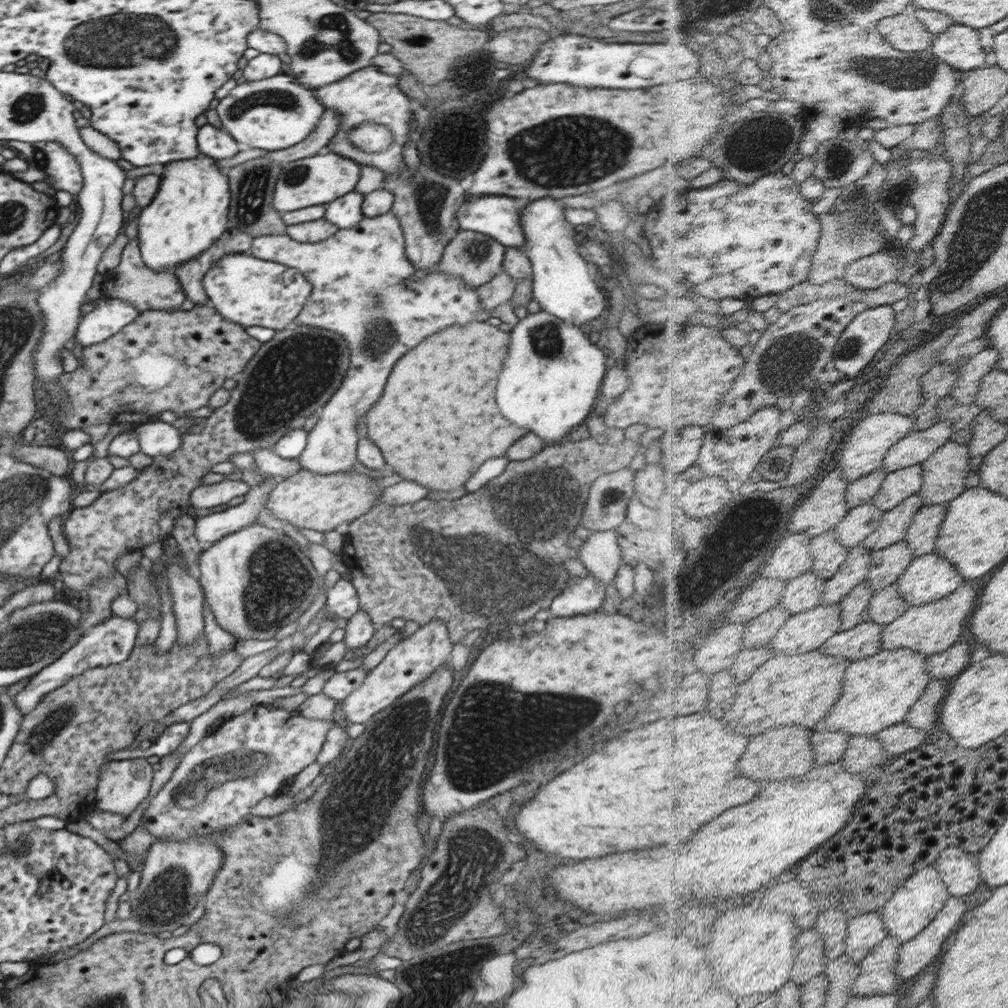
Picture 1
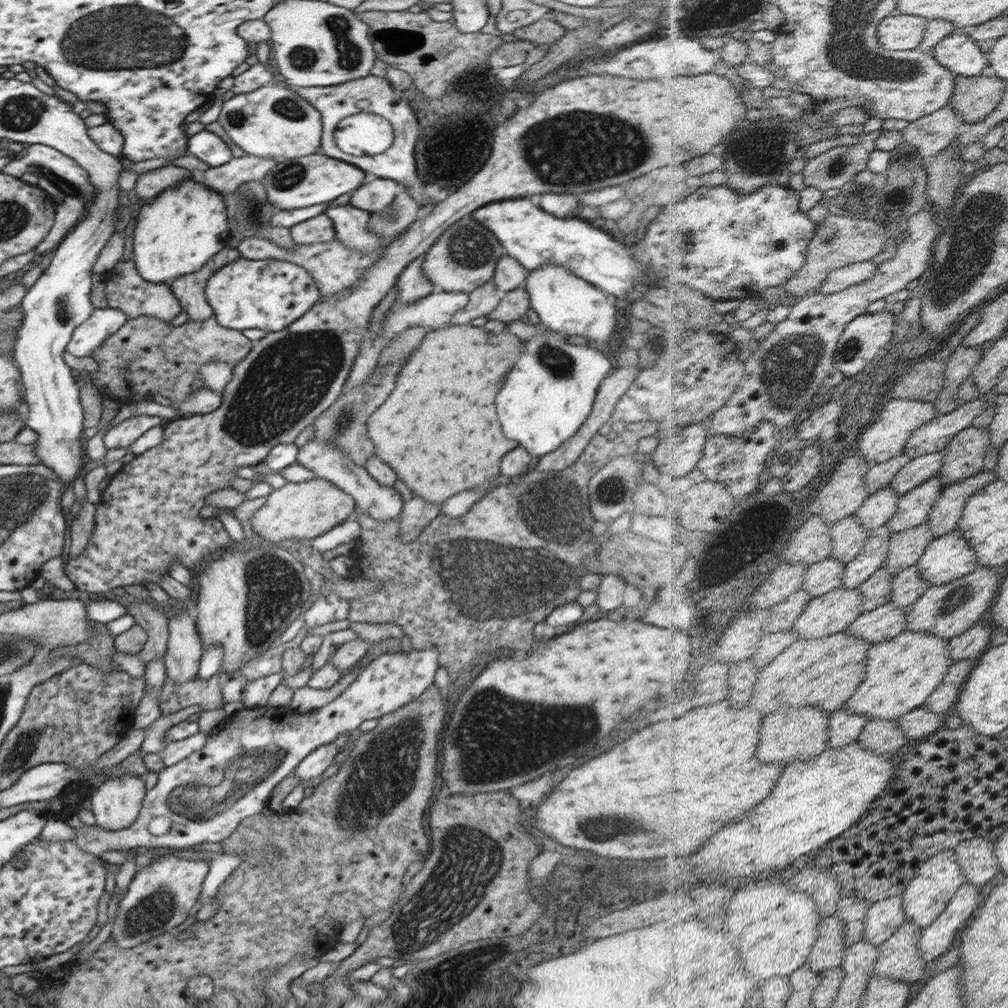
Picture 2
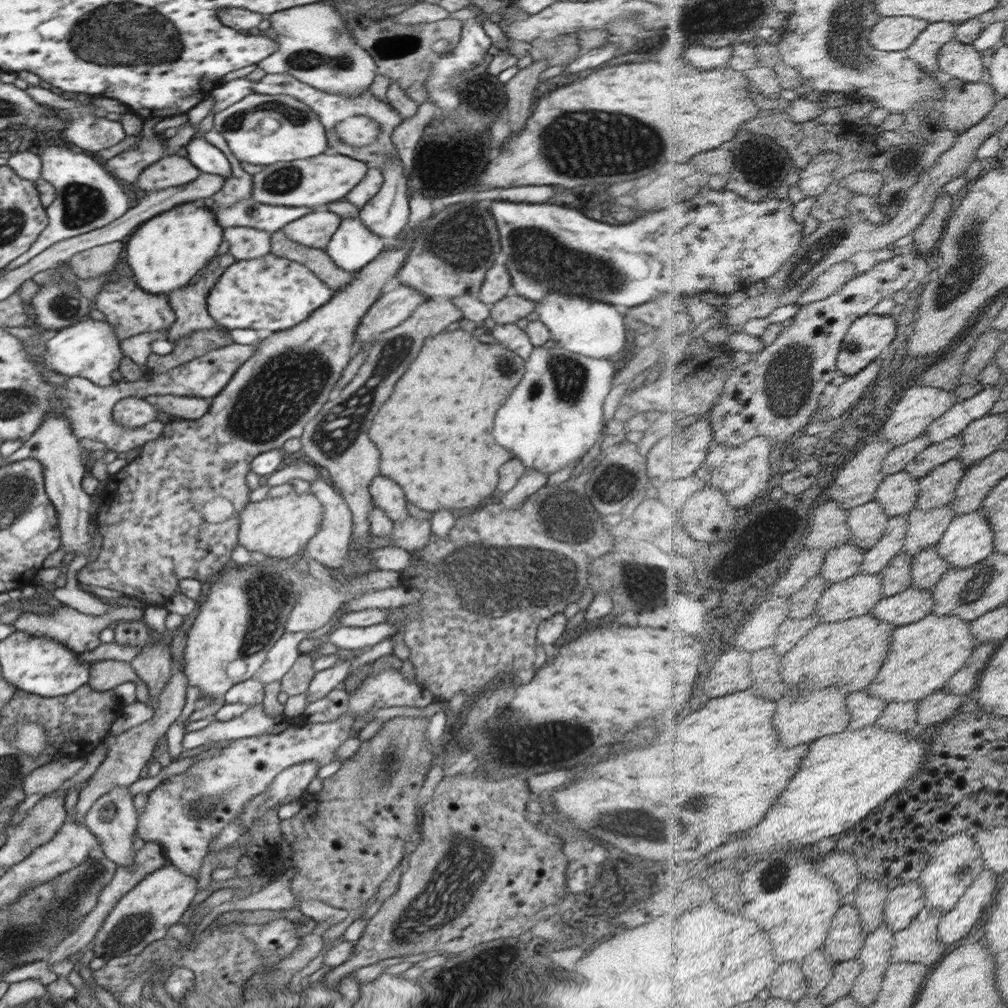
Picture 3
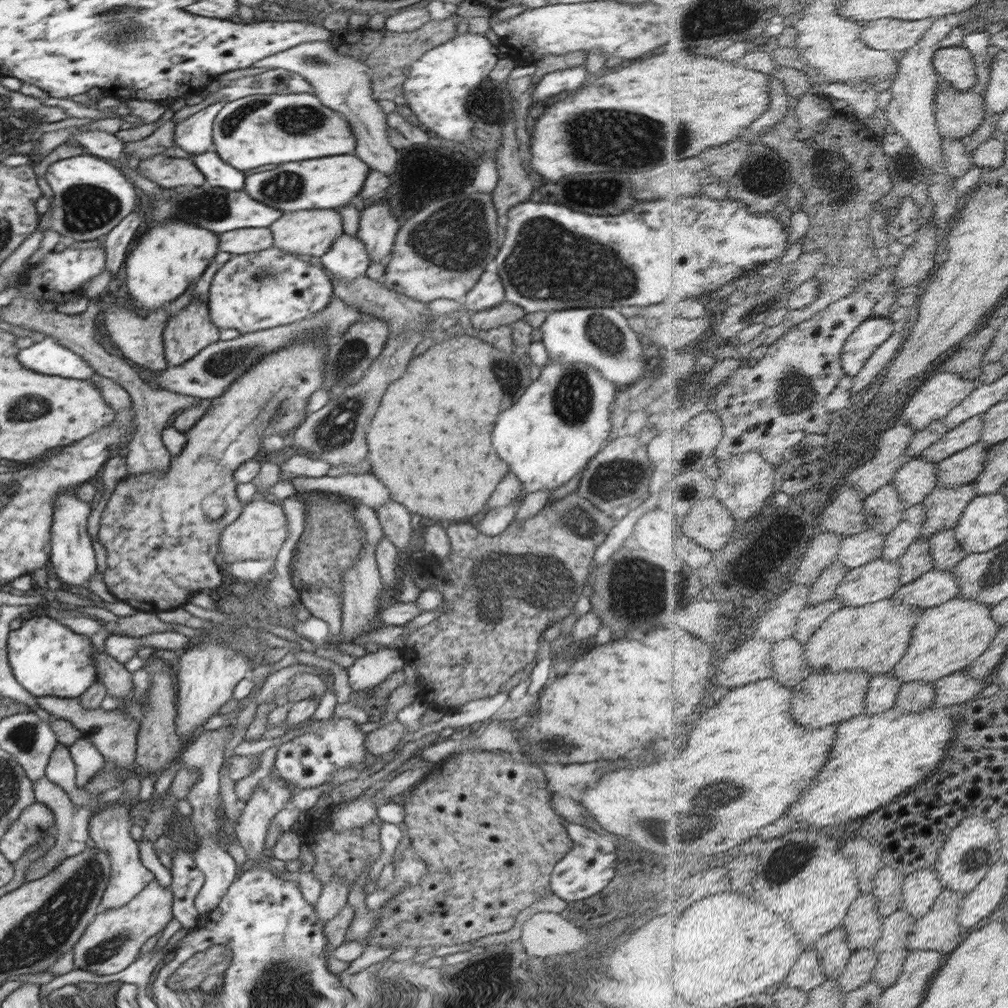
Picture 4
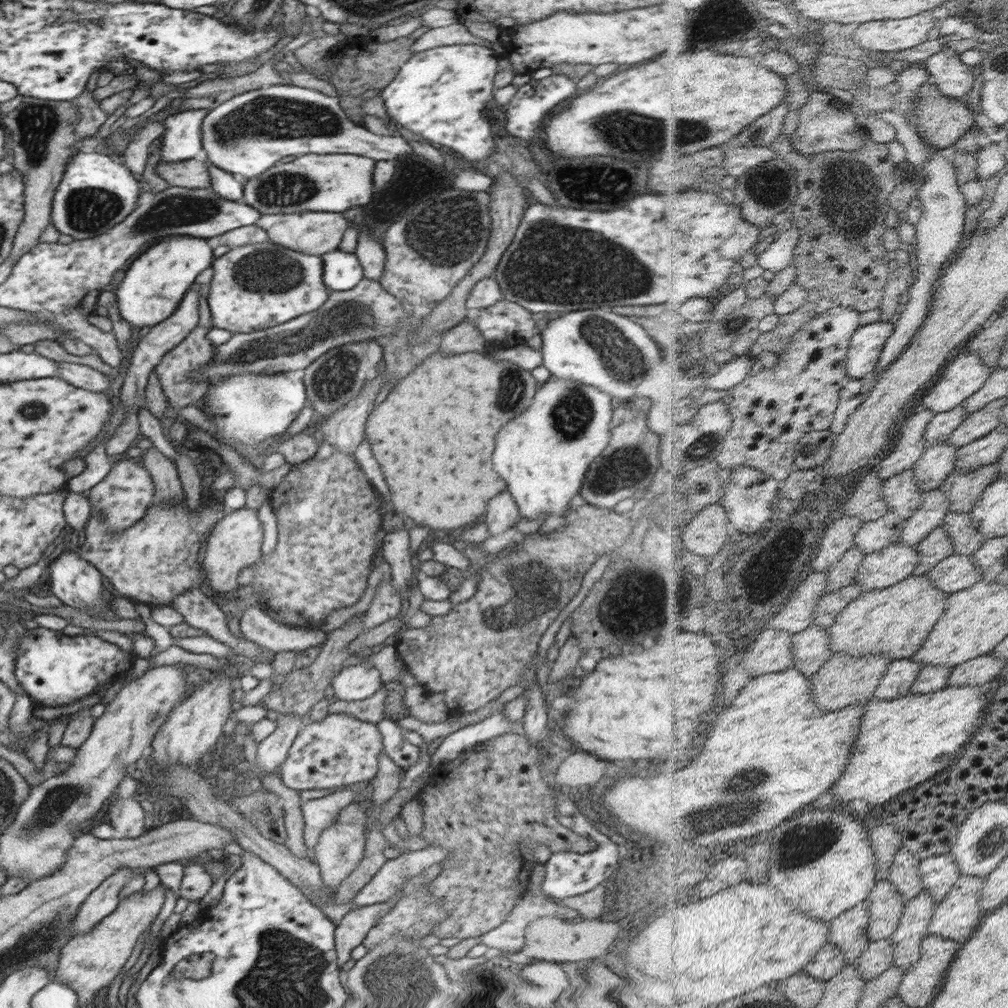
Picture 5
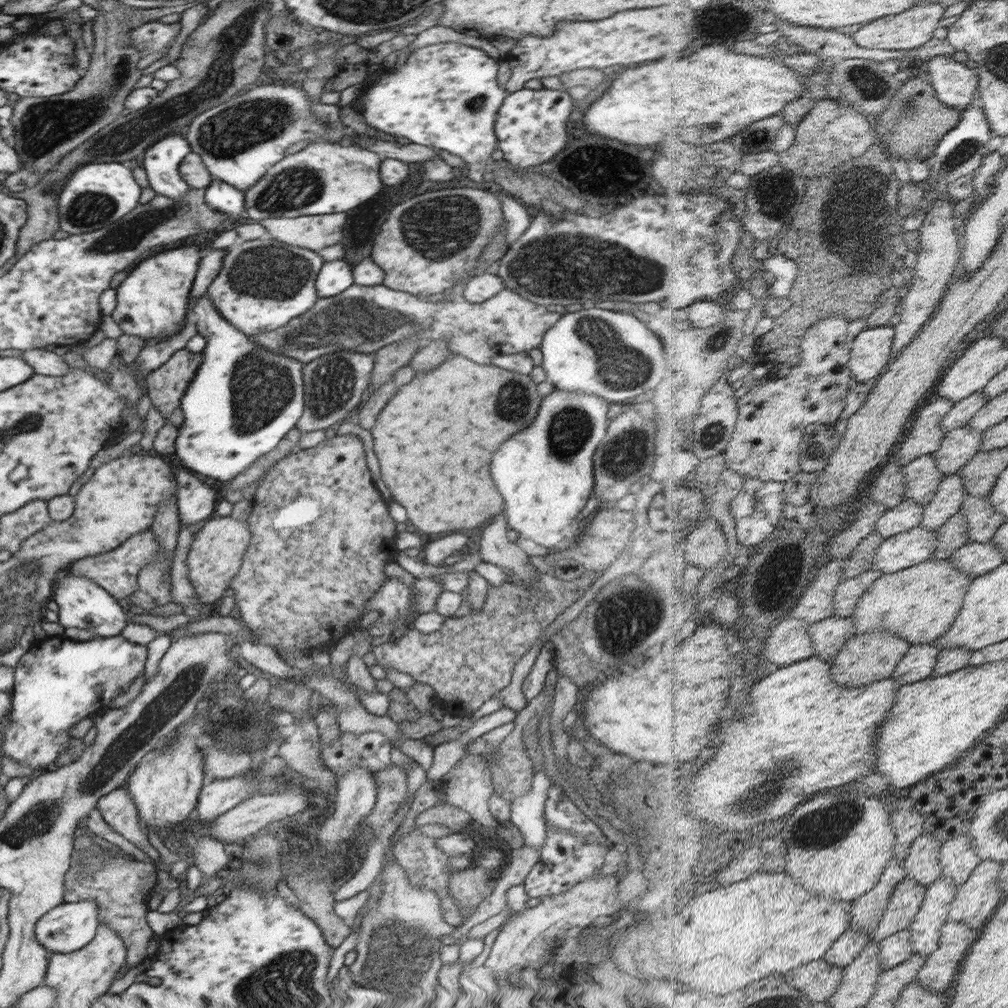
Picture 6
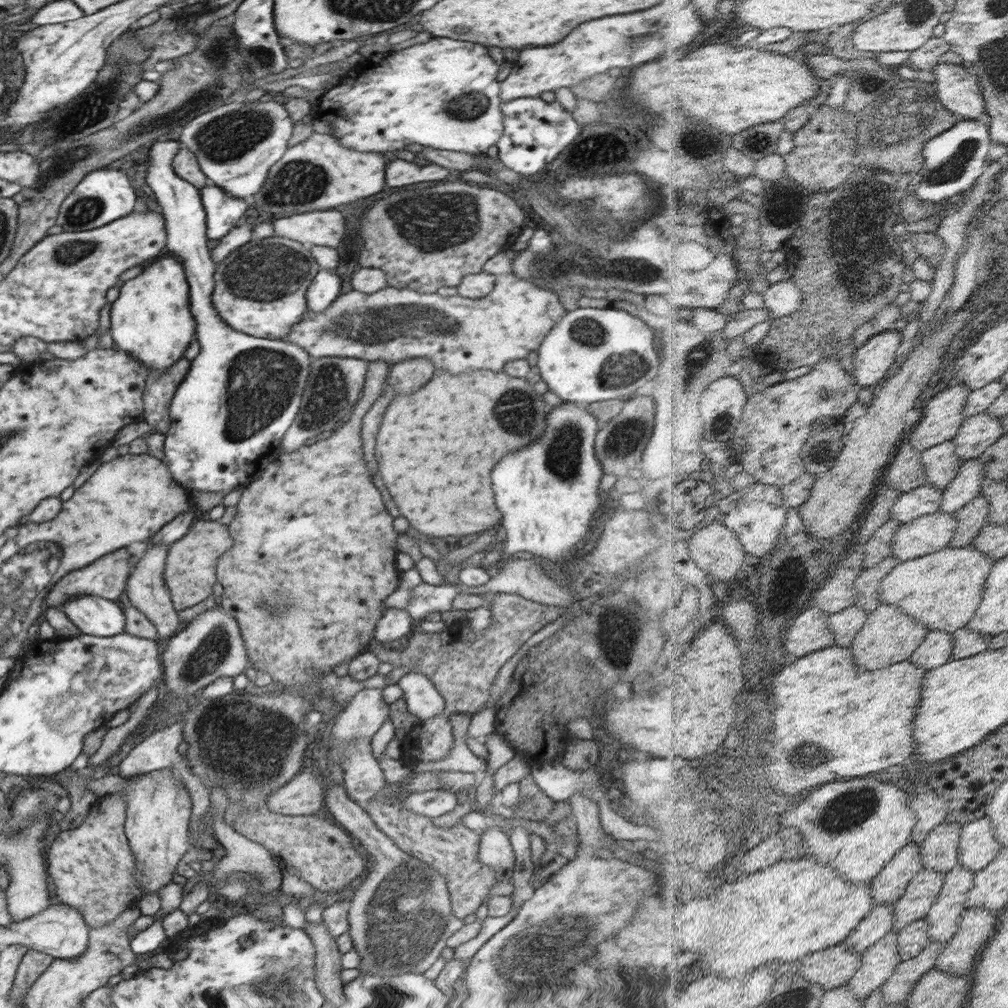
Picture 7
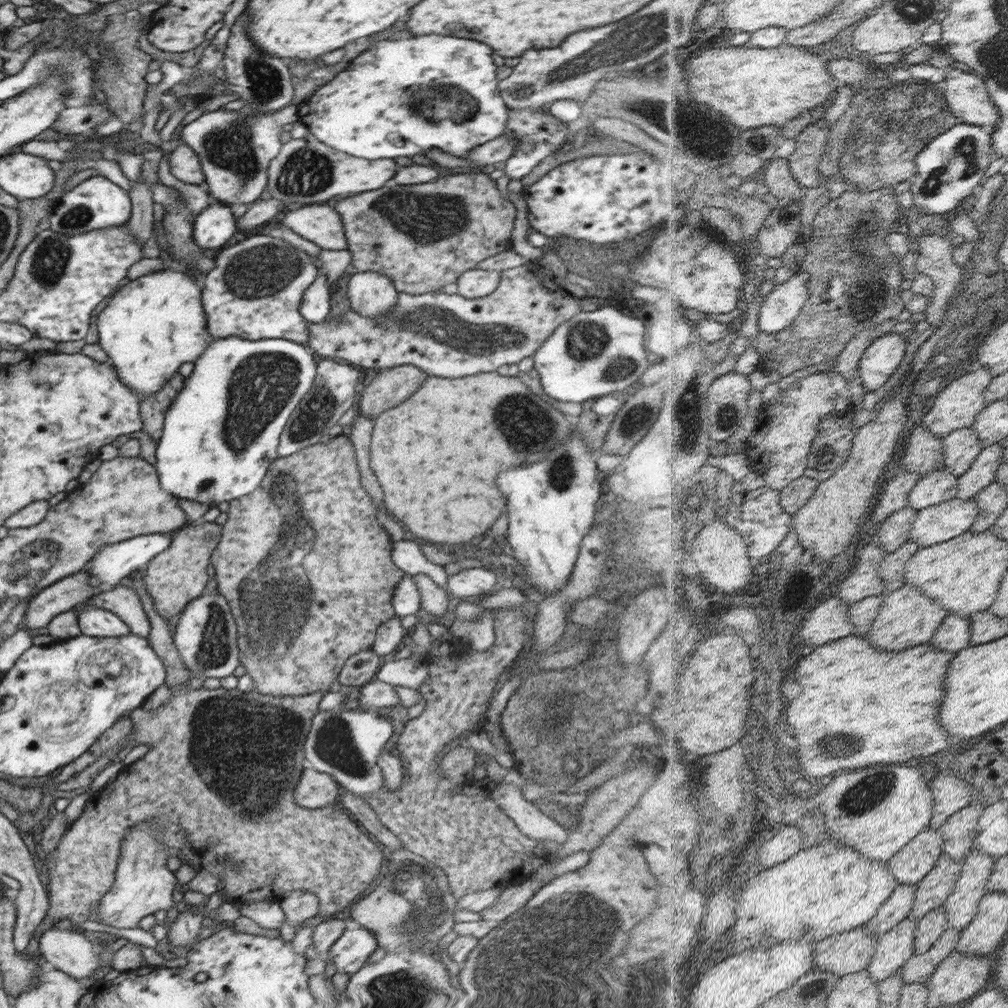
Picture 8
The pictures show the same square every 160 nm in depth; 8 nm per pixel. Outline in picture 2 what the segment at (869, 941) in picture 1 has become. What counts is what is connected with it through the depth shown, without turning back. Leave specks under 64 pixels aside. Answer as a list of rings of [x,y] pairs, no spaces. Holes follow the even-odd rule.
[[[905,893],[873,904],[866,919],[865,939],[882,946],[908,921]]]

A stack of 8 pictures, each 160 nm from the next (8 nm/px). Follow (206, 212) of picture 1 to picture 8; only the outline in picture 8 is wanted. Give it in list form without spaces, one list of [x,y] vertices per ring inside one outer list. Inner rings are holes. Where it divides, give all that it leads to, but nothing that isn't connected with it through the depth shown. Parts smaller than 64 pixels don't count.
[[[168,268],[131,280],[111,297],[110,303],[98,315],[98,344],[108,356],[107,363],[116,370],[118,380],[126,388],[139,392],[141,398],[154,395],[178,373],[182,364],[196,362],[202,356],[213,339],[207,330],[200,294],[196,281],[190,280],[185,272]]]

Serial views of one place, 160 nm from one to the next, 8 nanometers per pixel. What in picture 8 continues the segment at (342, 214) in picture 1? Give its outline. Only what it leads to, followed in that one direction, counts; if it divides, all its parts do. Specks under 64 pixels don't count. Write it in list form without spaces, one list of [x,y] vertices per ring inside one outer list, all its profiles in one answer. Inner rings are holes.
[[[319,273],[316,280],[305,290],[301,302],[301,315],[308,323],[322,323],[330,312],[330,289],[326,275]]]

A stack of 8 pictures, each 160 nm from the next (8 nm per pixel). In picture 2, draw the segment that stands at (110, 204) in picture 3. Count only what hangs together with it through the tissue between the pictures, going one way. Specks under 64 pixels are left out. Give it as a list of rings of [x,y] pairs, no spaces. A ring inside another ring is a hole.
[[[40,144],[29,145],[26,154],[22,155],[22,158],[10,162],[8,166],[4,166],[2,172],[19,179],[25,172],[33,172],[38,177],[38,187],[49,196],[59,195],[64,201],[64,206],[58,205],[55,210],[55,221],[46,238],[35,248],[39,257],[50,249],[56,248],[77,222],[86,217],[86,204],[93,201],[95,197],[95,188],[89,184],[88,173],[75,160],[54,147]]]

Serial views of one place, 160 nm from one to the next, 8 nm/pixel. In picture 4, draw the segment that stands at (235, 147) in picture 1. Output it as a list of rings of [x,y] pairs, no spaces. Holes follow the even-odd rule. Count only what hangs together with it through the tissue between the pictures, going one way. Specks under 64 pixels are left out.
[[[216,151],[195,154],[190,159],[213,187],[231,191],[244,190],[245,173],[224,162]]]

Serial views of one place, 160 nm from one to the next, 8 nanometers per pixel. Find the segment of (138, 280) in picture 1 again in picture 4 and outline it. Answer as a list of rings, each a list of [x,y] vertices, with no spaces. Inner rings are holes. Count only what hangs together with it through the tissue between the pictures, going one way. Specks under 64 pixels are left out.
[[[110,302],[110,306],[101,315],[101,319],[105,325],[106,336],[116,346],[120,355],[133,365],[138,365],[142,369],[148,369],[148,371],[155,373],[164,372],[166,368],[169,368],[168,362],[164,358],[163,346],[163,331],[170,319],[168,314],[167,308],[164,306],[144,314],[144,312],[138,312],[134,308],[126,308],[126,305]]]

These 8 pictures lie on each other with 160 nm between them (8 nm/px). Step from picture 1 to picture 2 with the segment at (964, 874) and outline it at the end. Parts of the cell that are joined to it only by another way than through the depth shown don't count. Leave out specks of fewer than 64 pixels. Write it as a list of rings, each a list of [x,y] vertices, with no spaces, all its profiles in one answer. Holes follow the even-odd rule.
[[[978,836],[964,840],[955,849],[958,853],[958,862],[962,865],[968,878],[976,889],[983,889],[990,880],[994,880],[1002,867],[996,856],[998,850],[996,838],[984,838]]]

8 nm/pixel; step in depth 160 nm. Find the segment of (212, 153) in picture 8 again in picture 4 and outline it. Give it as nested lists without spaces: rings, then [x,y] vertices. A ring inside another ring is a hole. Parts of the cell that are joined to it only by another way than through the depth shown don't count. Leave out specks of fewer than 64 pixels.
[[[307,92],[252,94],[228,101],[214,119],[212,142],[220,158],[242,172],[264,164],[348,154],[357,145],[347,119]]]

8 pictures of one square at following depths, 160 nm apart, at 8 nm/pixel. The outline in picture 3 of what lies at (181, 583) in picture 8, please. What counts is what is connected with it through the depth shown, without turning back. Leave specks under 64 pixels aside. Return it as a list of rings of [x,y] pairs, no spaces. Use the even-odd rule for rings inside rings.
[[[292,491],[281,497],[269,497],[259,502],[249,502],[239,514],[239,544],[250,552],[255,550],[284,562],[316,536],[323,520],[322,501],[310,491],[303,494]]]

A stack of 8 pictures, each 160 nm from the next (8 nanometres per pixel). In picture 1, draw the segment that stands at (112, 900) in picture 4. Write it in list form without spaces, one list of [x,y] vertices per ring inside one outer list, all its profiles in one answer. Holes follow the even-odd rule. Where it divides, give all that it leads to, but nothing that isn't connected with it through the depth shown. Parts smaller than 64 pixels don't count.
[[[128,758],[104,763],[99,770],[99,783],[93,808],[112,812],[118,816],[130,816],[149,795],[155,770],[146,758]]]

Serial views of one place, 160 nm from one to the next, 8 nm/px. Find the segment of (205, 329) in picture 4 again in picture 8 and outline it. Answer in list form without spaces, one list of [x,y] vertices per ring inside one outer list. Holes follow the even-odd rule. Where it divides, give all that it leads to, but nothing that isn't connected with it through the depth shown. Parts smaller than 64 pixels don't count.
[[[177,373],[158,389],[158,392],[154,392],[154,395],[141,398],[139,414],[143,423],[143,431],[156,442],[162,436],[166,412],[178,396],[178,391],[183,387],[184,381],[185,379]]]

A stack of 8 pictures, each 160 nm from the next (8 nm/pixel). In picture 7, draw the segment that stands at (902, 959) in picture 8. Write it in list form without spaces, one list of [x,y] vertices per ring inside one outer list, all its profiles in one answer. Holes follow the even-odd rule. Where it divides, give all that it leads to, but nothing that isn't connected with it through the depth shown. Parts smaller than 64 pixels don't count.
[[[893,930],[864,953],[864,960],[850,982],[854,994],[867,1001],[896,974],[902,963],[899,932]]]

